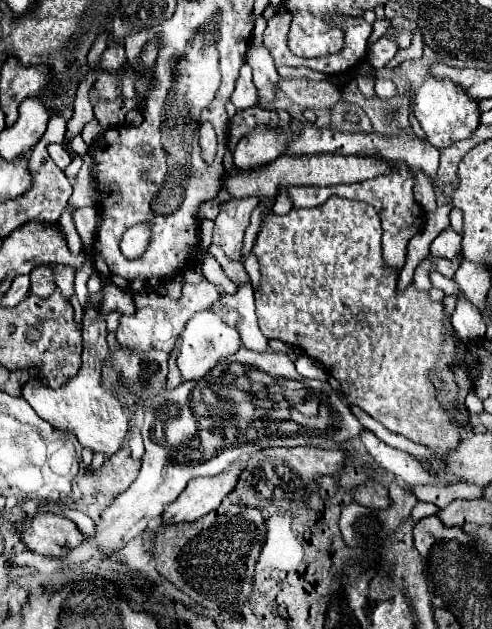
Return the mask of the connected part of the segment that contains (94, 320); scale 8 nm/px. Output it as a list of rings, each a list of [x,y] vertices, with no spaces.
[[[104,289],[98,293],[88,295],[88,305],[82,315],[82,337],[84,337],[84,353],[82,353],[82,367],[80,371],[70,377],[66,383],[62,383],[58,389],[48,387],[42,381],[28,381],[22,385],[22,397],[34,407],[34,411],[50,421],[52,425],[58,425],[58,429],[74,429],[78,441],[82,447],[90,447],[92,451],[102,451],[104,457],[110,457],[110,453],[116,453],[124,445],[126,429],[128,429],[128,415],[122,407],[122,401],[114,391],[106,389],[102,385],[102,367],[108,357],[108,345],[106,345],[106,319],[100,311]]]

